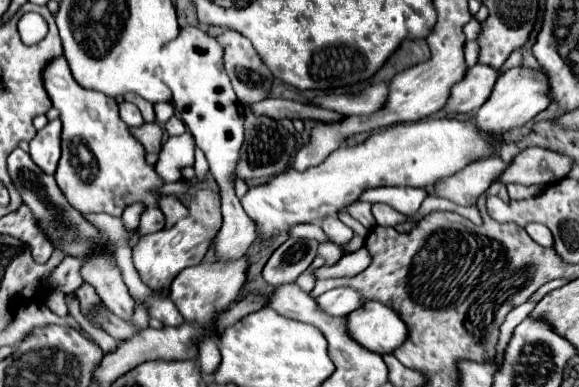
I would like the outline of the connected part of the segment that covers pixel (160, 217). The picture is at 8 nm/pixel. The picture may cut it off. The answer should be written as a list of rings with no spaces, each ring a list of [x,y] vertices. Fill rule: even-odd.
[[[62,56],[52,58],[52,62],[48,62],[48,66],[42,70],[42,82],[44,90],[52,100],[52,106],[60,112],[62,120],[62,158],[58,162],[54,178],[66,194],[68,202],[78,210],[106,212],[112,216],[122,216],[126,206],[140,202],[144,204],[144,214],[140,214],[140,232],[160,232],[164,228],[164,214],[160,210],[160,188],[164,186],[164,180],[158,176],[154,164],[146,162],[144,146],[140,146],[140,142],[132,138],[128,126],[118,118],[116,100],[96,90],[82,88],[72,78],[68,62]],[[82,144],[90,150],[98,166],[98,172],[92,182],[80,176],[82,168],[86,168],[86,164],[82,164],[82,160],[78,158],[78,146]]]

